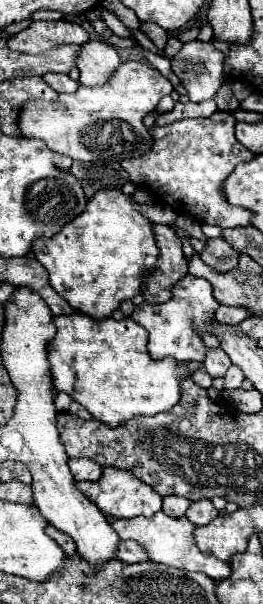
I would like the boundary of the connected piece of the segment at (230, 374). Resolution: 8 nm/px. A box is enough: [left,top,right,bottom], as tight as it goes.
[224,364,244,390]

